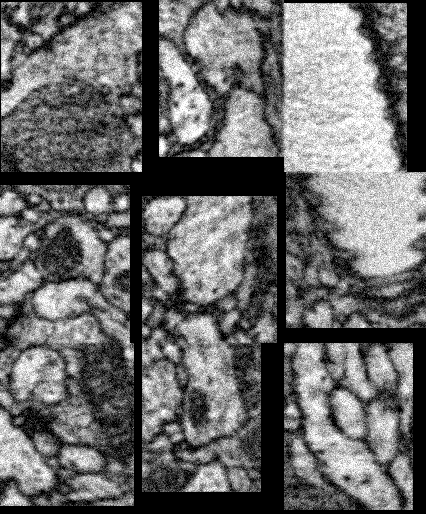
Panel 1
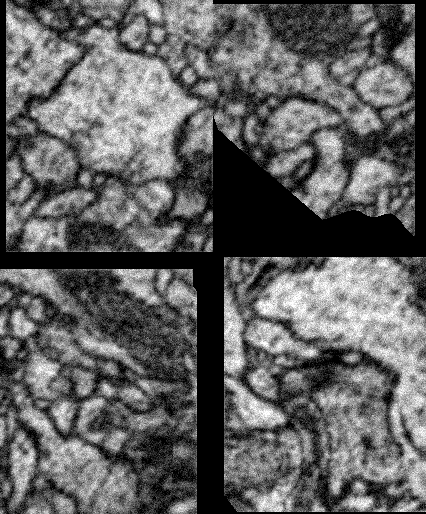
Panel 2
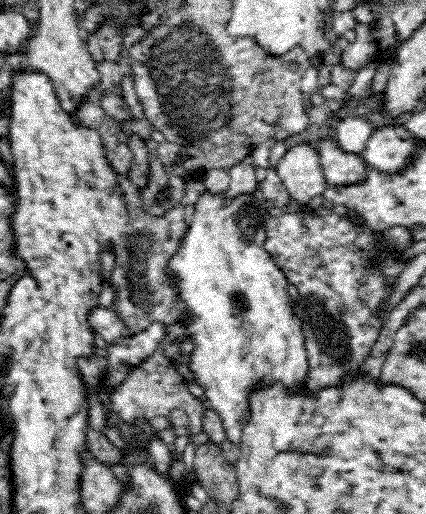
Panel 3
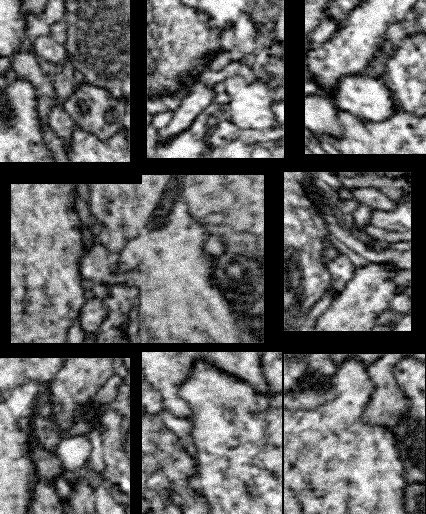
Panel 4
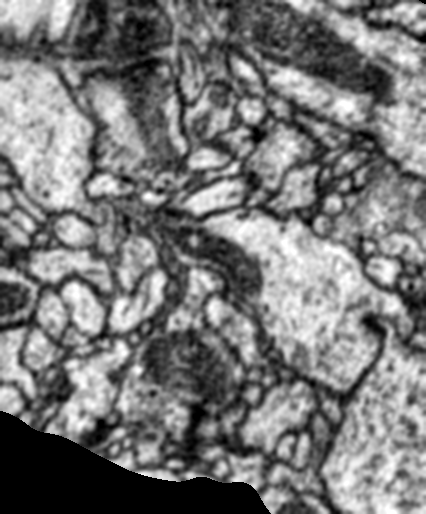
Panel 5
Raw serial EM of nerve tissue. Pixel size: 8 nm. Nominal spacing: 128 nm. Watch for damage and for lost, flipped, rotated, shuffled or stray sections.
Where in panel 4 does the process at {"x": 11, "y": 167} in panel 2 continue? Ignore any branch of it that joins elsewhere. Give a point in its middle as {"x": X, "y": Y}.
{"x": 386, "y": 405}

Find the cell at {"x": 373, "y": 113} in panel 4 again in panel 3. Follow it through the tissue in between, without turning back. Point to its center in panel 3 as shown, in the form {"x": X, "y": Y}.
{"x": 387, "y": 150}

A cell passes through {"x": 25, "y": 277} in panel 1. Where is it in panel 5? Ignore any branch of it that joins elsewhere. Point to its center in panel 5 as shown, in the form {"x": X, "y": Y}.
{"x": 75, "y": 423}

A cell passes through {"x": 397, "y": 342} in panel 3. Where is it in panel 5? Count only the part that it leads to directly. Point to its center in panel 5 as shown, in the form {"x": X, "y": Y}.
{"x": 285, "y": 406}

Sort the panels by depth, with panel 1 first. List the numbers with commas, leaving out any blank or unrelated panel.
1, 2, 5, 4, 3

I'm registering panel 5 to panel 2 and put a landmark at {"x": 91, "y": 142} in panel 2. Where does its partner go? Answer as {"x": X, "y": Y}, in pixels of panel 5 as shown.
{"x": 313, "y": 353}

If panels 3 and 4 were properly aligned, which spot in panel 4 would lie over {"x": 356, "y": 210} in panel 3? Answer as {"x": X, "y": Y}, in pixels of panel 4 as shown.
{"x": 327, "y": 147}

